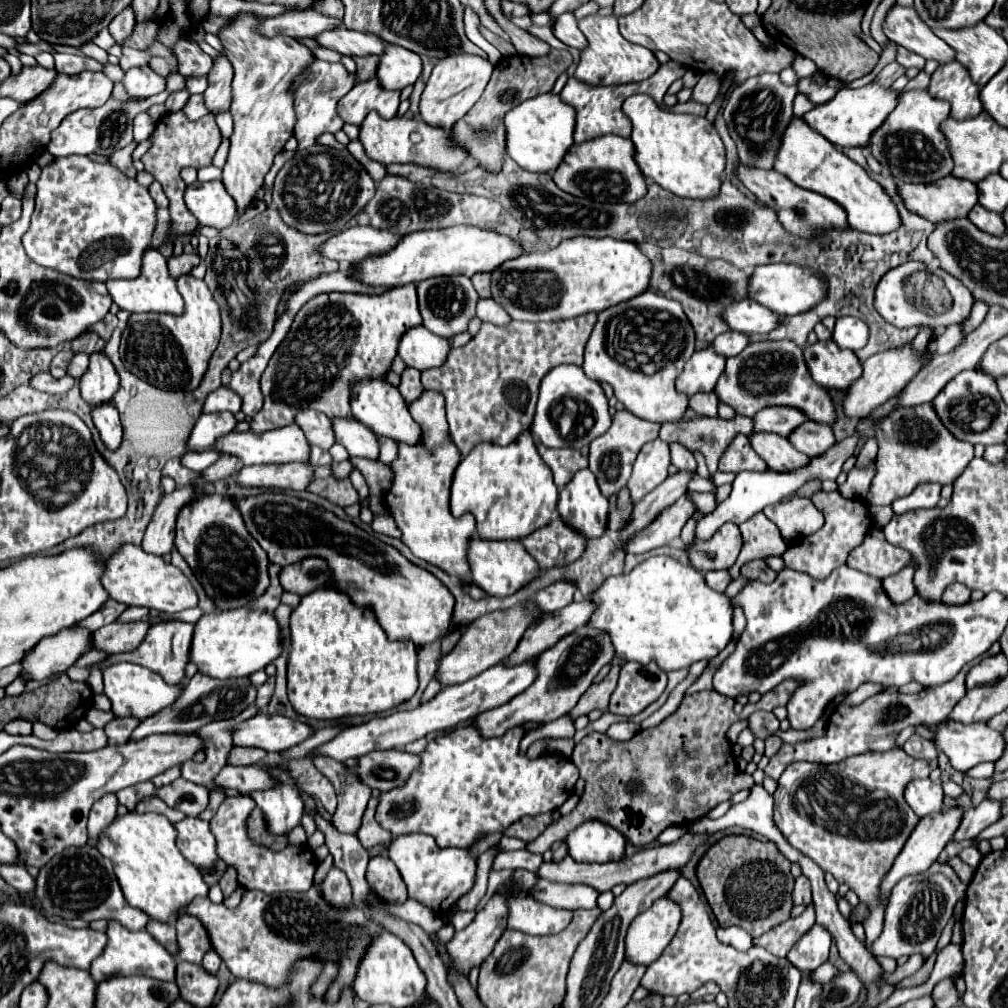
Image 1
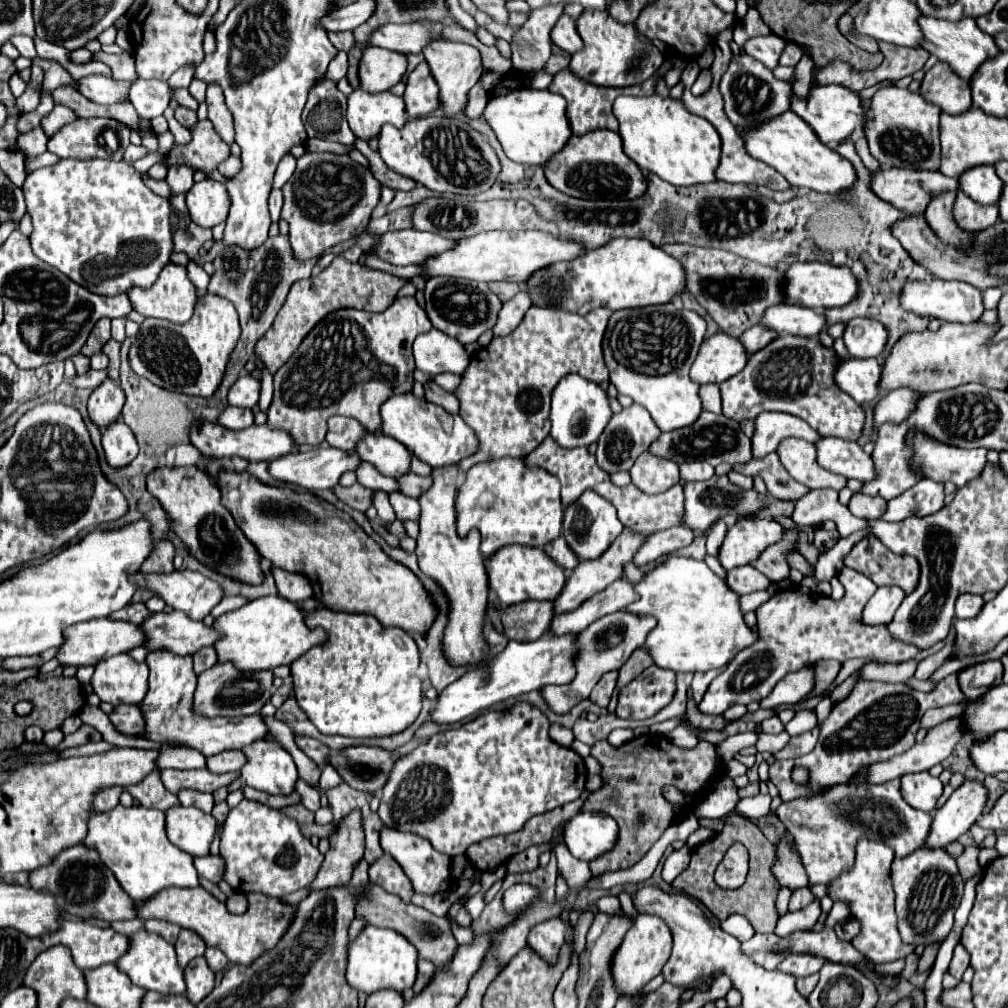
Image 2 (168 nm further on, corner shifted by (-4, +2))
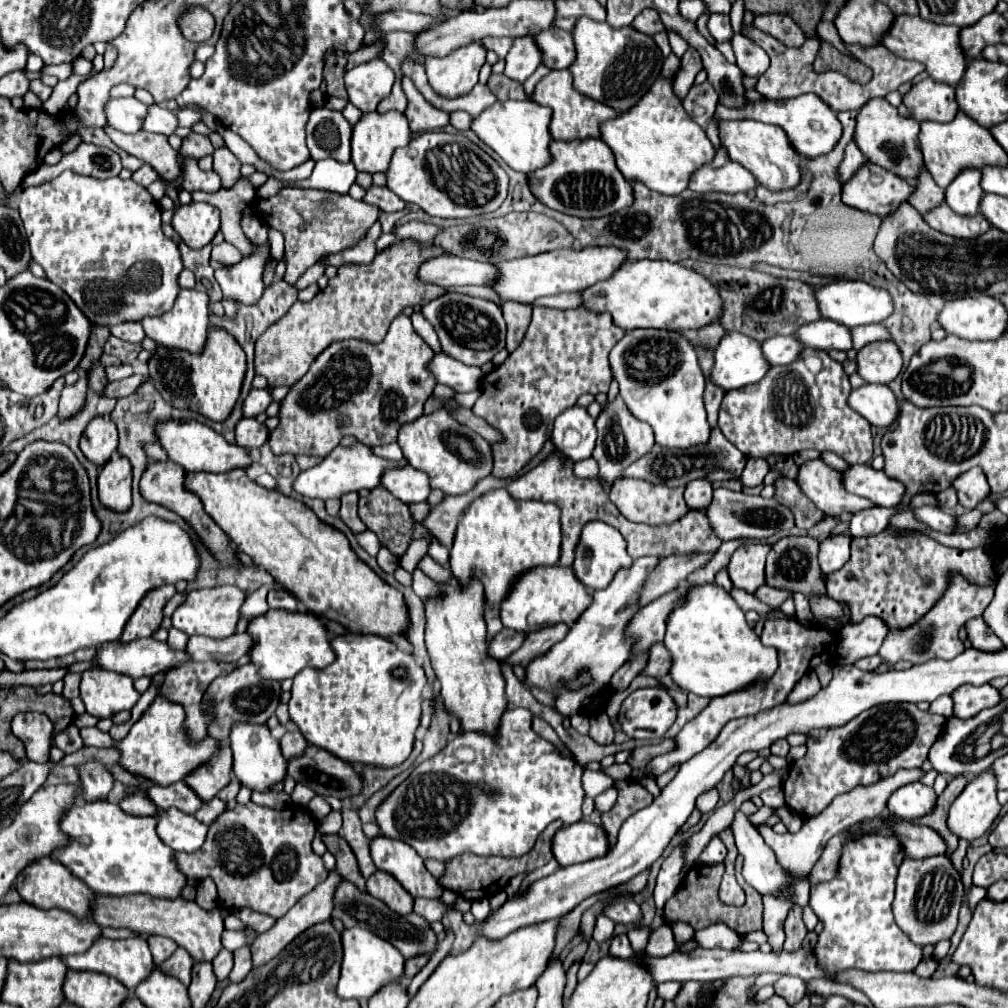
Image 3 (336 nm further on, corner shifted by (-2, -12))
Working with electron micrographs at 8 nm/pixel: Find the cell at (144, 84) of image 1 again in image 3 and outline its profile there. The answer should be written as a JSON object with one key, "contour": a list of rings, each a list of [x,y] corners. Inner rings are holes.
{"contour":[[[157,104],[147,106],[147,114],[143,118],[143,130],[171,136],[175,128],[177,128],[177,116],[171,110],[159,108]]]}

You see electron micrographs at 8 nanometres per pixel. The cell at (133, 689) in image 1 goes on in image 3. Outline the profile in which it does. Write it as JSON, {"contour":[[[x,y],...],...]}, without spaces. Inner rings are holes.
{"contour":[[[91,668],[83,672],[81,698],[89,714],[97,718],[111,718],[117,712],[131,710],[141,698],[141,692],[135,690],[131,676]]]}

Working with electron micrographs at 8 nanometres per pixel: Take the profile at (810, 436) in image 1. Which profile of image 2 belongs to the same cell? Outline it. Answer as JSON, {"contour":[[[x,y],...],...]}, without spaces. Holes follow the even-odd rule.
{"contour":[[[821,438],[817,444],[819,464],[845,478],[855,478],[859,482],[869,482],[875,478],[875,464],[869,454],[857,442],[845,442],[841,438]]]}

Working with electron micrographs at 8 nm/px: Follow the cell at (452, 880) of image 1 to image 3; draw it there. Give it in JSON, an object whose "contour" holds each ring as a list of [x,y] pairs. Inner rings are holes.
{"contour":[[[377,836],[371,840],[371,858],[379,870],[397,878],[413,898],[441,898],[443,888],[425,868],[423,858],[401,840]]]}

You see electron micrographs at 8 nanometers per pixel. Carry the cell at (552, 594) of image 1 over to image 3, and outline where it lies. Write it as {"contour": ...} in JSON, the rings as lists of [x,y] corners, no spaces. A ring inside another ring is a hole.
{"contour":[[[503,628],[489,644],[489,654],[495,658],[495,660],[505,660],[507,656],[511,656],[511,652],[519,650],[521,644],[525,642],[527,634],[523,632],[515,632],[511,628]]]}

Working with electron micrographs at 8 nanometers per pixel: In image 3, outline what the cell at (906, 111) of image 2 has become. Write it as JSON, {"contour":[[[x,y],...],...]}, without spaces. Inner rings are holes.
{"contour":[[[869,100],[857,114],[855,144],[869,162],[895,172],[909,182],[915,182],[919,178],[919,172],[925,168],[923,154],[919,150],[919,130],[921,126],[917,120],[913,120],[911,116],[901,116],[897,108],[887,100]]]}

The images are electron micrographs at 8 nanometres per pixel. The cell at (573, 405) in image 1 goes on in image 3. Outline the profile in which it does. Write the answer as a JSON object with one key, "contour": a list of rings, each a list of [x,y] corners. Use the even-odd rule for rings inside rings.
{"contour":[[[575,404],[563,410],[555,418],[555,428],[551,434],[551,442],[559,452],[563,452],[571,460],[585,460],[593,454],[597,440],[595,418],[589,416],[587,408]]]}

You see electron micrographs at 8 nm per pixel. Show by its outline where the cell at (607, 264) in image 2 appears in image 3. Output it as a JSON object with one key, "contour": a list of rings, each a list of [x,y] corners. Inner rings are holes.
{"contour":[[[633,260],[623,262],[613,276],[603,282],[585,288],[581,294],[581,306],[589,312],[607,312],[613,322],[623,328],[665,328],[687,330],[701,328],[719,318],[721,298],[713,282],[705,276],[683,268],[681,264],[667,260]]]}

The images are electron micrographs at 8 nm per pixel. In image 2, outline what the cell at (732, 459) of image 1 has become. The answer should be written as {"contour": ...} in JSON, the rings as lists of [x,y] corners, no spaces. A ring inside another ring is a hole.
{"contour":[[[775,452],[761,458],[761,460],[753,458],[749,464],[735,466],[735,470],[741,474],[747,474],[747,476],[761,476],[767,484],[769,494],[773,494],[779,500],[797,502],[799,498],[803,498],[809,492],[807,486],[801,486],[797,480],[793,480],[789,476],[789,472],[781,466]]]}

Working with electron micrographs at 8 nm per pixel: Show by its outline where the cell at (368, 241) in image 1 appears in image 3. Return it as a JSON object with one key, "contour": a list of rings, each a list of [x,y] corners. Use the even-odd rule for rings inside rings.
{"contour":[[[433,256],[419,266],[417,278],[437,286],[459,286],[475,284],[487,286],[495,276],[495,268],[489,262],[477,262],[465,256]]]}

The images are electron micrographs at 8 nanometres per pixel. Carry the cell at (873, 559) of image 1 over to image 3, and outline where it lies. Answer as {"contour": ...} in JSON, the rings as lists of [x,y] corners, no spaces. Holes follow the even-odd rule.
{"contour":[[[887,526],[881,534],[851,538],[849,562],[827,576],[827,596],[851,606],[853,622],[865,616],[879,616],[889,628],[905,628],[913,624],[939,600],[947,586],[947,576],[957,570],[977,584],[991,580],[991,552],[987,548],[959,550],[947,548],[925,534],[897,536],[897,528]]]}

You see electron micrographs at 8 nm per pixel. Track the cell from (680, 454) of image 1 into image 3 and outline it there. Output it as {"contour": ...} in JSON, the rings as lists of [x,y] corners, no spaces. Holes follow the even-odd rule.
{"contour":[[[695,480],[685,486],[685,502],[689,508],[695,510],[703,510],[711,502],[711,494],[713,488],[709,480]]]}

